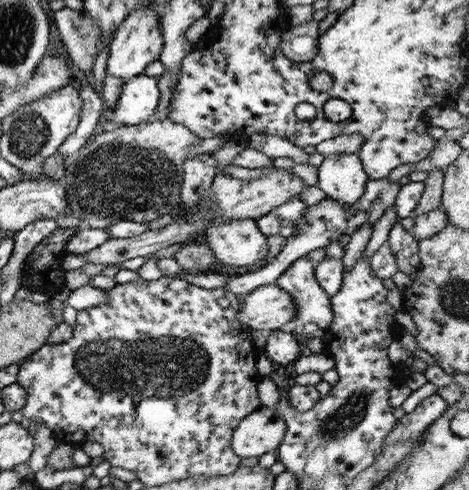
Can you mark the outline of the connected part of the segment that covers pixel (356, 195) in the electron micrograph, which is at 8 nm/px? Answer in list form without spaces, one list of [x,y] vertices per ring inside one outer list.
[[[358,153],[336,154],[322,162],[318,168],[318,182],[315,185],[326,193],[328,199],[332,199],[338,206],[344,206],[346,210],[350,210],[352,206],[358,206],[358,202],[362,200],[368,180]]]

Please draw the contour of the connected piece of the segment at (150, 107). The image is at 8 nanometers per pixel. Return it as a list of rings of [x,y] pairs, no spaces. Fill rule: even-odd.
[[[140,74],[121,83],[119,99],[108,115],[109,124],[138,125],[152,120],[158,102],[158,77]]]

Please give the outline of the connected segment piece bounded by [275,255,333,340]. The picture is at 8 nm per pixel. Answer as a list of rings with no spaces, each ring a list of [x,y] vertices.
[[[308,255],[298,257],[275,283],[294,299],[295,319],[290,329],[298,338],[303,340],[324,337],[333,319],[331,297],[318,285],[315,276],[315,266]]]

